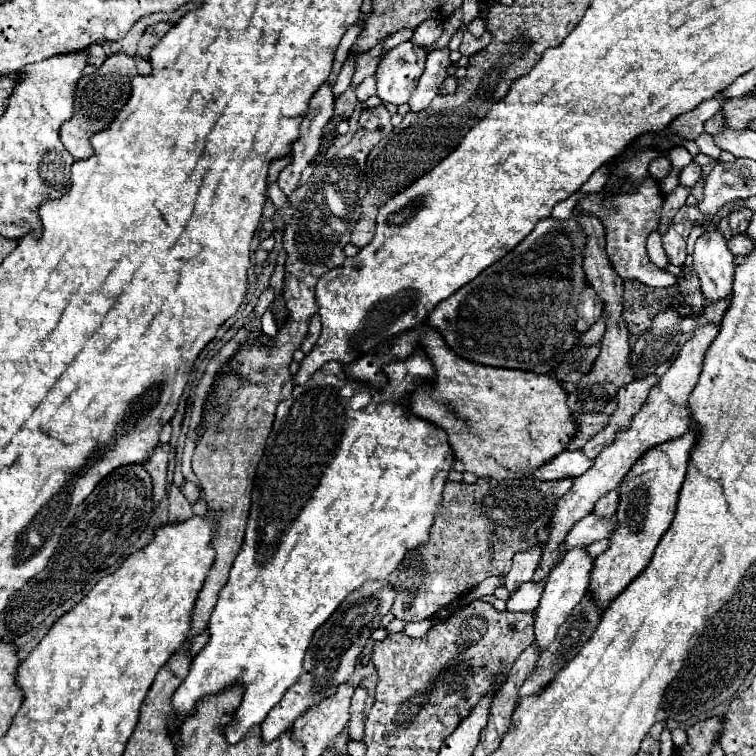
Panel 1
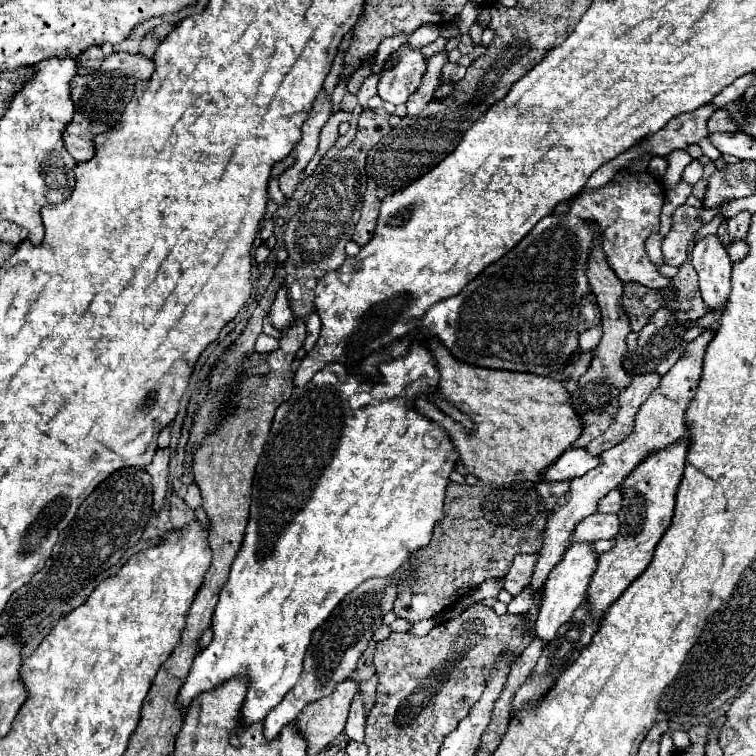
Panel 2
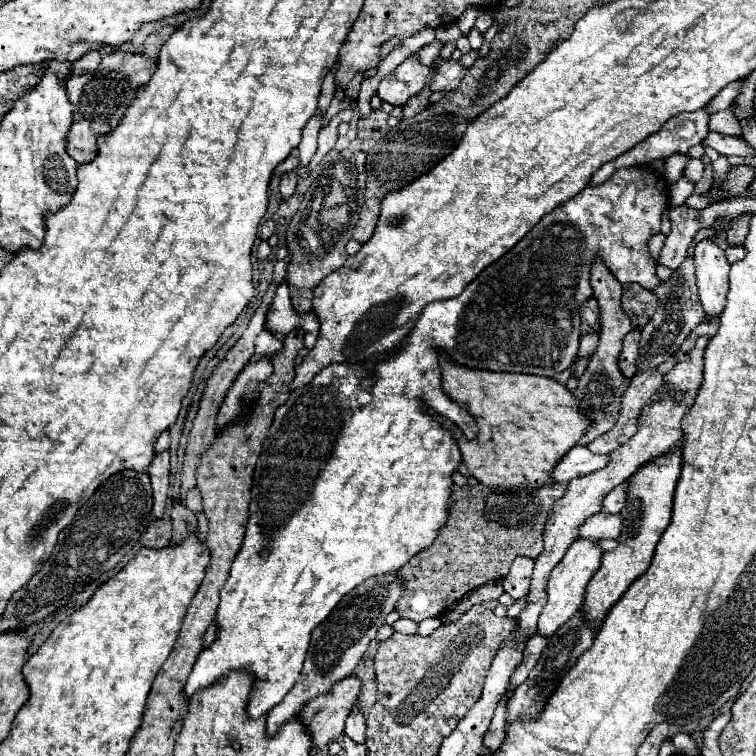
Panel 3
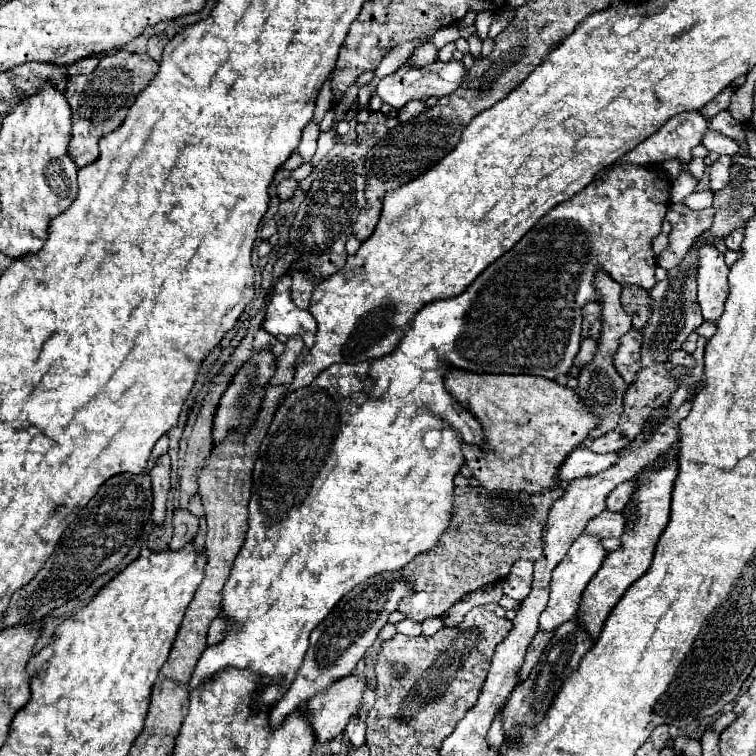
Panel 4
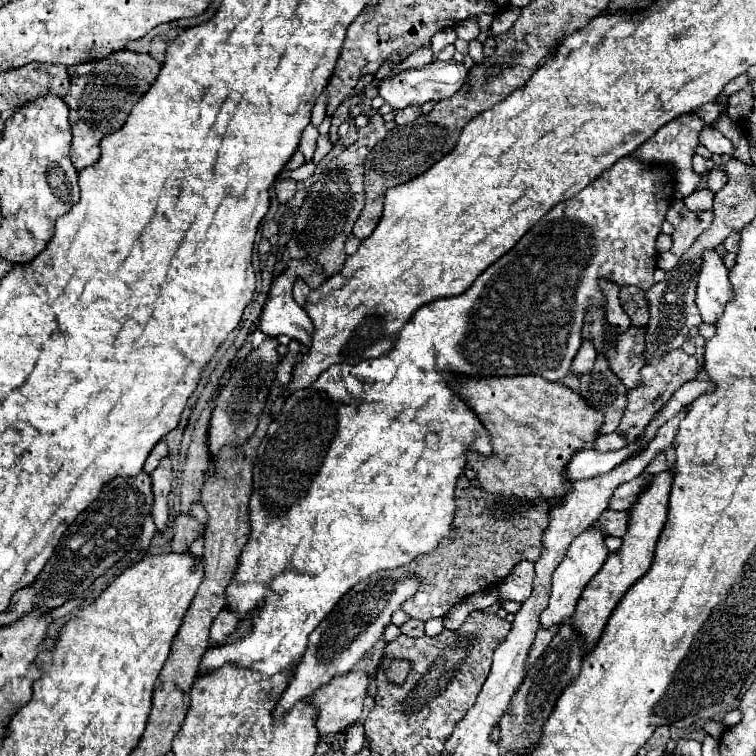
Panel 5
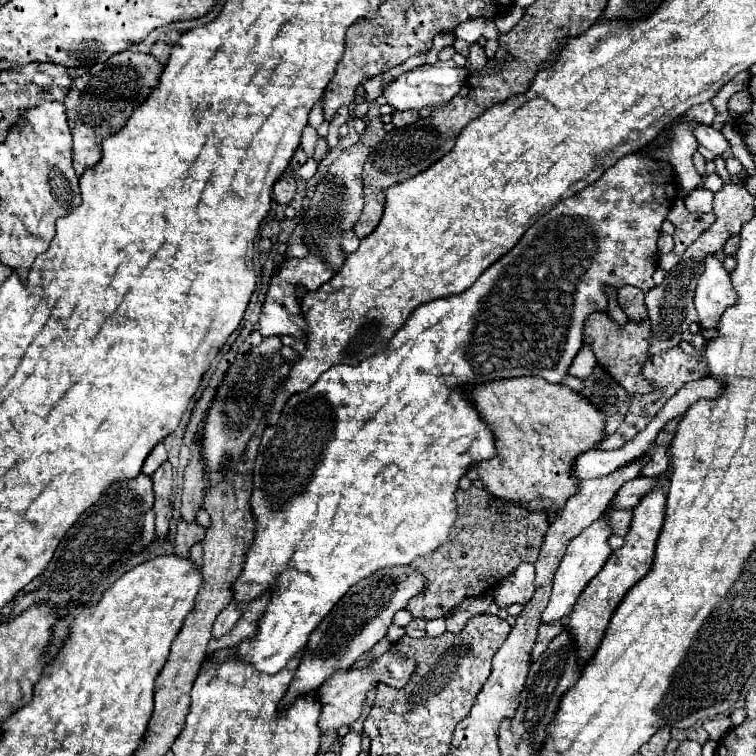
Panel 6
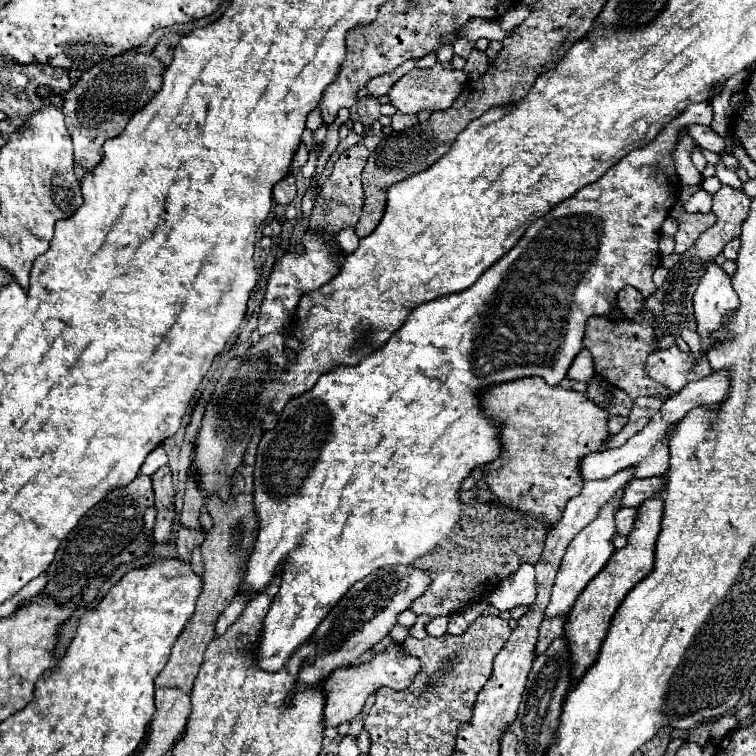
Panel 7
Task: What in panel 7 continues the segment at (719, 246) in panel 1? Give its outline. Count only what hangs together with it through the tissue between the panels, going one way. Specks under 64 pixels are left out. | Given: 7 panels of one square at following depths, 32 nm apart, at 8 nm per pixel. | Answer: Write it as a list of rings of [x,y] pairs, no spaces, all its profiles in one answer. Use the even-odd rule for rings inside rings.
[[[714,260],[708,262],[704,276],[692,298],[698,334],[702,336],[702,350],[708,350],[716,338],[710,334],[722,328],[724,316],[738,306],[738,294],[730,284],[730,276]]]

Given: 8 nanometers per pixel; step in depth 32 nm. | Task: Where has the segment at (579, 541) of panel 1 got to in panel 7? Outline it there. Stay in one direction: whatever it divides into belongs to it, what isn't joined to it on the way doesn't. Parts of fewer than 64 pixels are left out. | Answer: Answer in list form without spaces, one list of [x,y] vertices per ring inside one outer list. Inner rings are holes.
[[[620,508],[614,514],[614,524],[616,524],[616,532],[626,536],[632,530],[634,524],[634,516],[636,516],[636,508]]]

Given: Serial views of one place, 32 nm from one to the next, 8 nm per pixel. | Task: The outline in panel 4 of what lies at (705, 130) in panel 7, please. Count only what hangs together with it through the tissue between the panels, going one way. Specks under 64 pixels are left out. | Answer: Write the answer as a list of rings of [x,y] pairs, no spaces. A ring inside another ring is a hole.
[[[708,130],[706,136],[702,138],[702,144],[708,148],[708,150],[714,150],[718,154],[726,154],[726,156],[734,156],[734,154],[740,154],[742,152],[742,146],[740,142],[720,134],[720,132],[712,132]]]

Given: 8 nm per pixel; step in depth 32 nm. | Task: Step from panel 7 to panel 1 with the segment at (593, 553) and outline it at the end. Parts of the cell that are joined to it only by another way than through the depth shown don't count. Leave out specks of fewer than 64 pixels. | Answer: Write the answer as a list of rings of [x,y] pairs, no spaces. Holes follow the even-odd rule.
[[[574,548],[550,570],[550,574],[546,578],[546,588],[544,588],[542,598],[540,598],[540,604],[534,610],[534,632],[536,632],[534,644],[538,646],[540,652],[546,650],[554,642],[558,628],[568,618],[572,608],[578,604],[578,600],[584,596],[584,592],[588,588],[588,582],[590,582],[592,564],[594,562],[592,562],[592,558],[588,558],[586,548]]]

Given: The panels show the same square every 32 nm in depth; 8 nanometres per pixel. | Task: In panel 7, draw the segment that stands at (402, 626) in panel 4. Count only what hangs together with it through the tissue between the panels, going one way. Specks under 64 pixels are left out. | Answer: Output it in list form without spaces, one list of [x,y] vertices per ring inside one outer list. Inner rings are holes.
[[[418,616],[418,620],[414,622],[414,626],[408,630],[408,634],[414,636],[414,638],[426,638],[428,634],[426,634],[426,628],[424,626],[428,624],[428,620],[430,620],[428,616]]]

